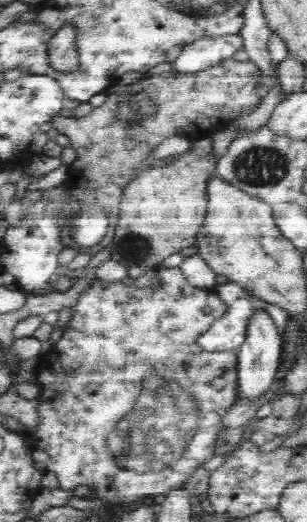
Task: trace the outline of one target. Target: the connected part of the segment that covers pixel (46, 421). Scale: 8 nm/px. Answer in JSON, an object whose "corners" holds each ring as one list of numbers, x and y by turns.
{"corners":[[157,266,138,278,126,277,115,282,97,279,91,282,91,286,88,286,77,298,74,308,76,311,68,321,68,328,64,330,61,340,53,347,53,354,47,354,47,356,55,356,55,366,51,368,45,366,45,370,41,370,35,376,35,382,39,386,37,402,39,402,40,421,35,426,34,436,38,442,36,446,49,456,48,471,55,473,60,488,72,490,79,484,91,486,95,488,94,493,97,494,98,499,111,504,137,503,147,496,159,497,159,494,165,492,182,490,183,485,189,482,191,472,197,471,205,460,209,460,215,454,215,444,219,436,225,432,221,420,225,412,241,397,238,383,238,353,232,350,209,352,195,342,195,337,200,331,211,326,227,312,227,304,214,289,202,289,188,282,179,267]]}

